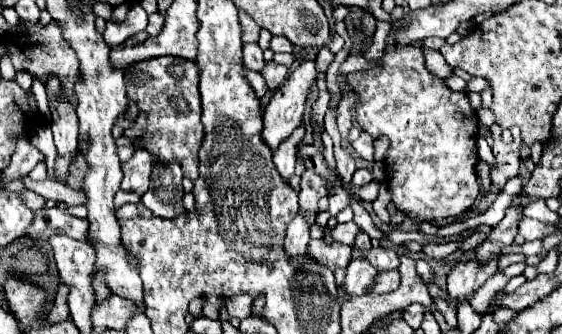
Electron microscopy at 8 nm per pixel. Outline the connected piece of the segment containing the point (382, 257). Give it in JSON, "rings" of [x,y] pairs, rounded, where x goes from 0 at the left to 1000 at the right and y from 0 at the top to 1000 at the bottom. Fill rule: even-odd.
{"rings":[[[664,740],[657,746],[657,781],[664,781],[664,793],[681,811],[681,805],[706,805],[710,799],[710,769],[699,746],[689,740]]]}

